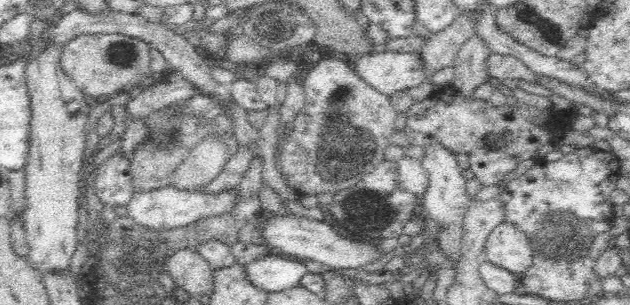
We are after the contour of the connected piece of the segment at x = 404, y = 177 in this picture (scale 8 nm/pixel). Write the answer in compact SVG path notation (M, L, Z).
M396 154L396 163L398 180L400 181L400 184L402 184L405 192L422 198L429 185L429 176L426 172L426 169L421 165L421 159L415 159L414 157L406 157L401 154Z

